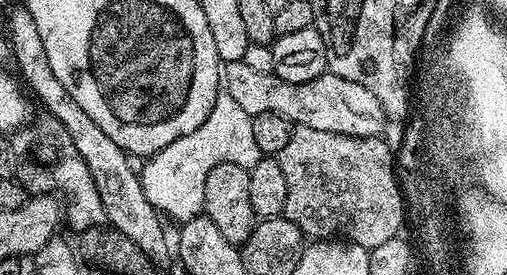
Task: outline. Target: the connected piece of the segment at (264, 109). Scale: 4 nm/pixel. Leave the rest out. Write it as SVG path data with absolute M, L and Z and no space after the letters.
M231 61L223 69L223 89L247 111L250 117L260 113L283 115L297 127L331 131L348 137L381 137L387 118L384 107L367 87L331 72L323 72L307 83L287 83L271 73L255 71L244 61Z

